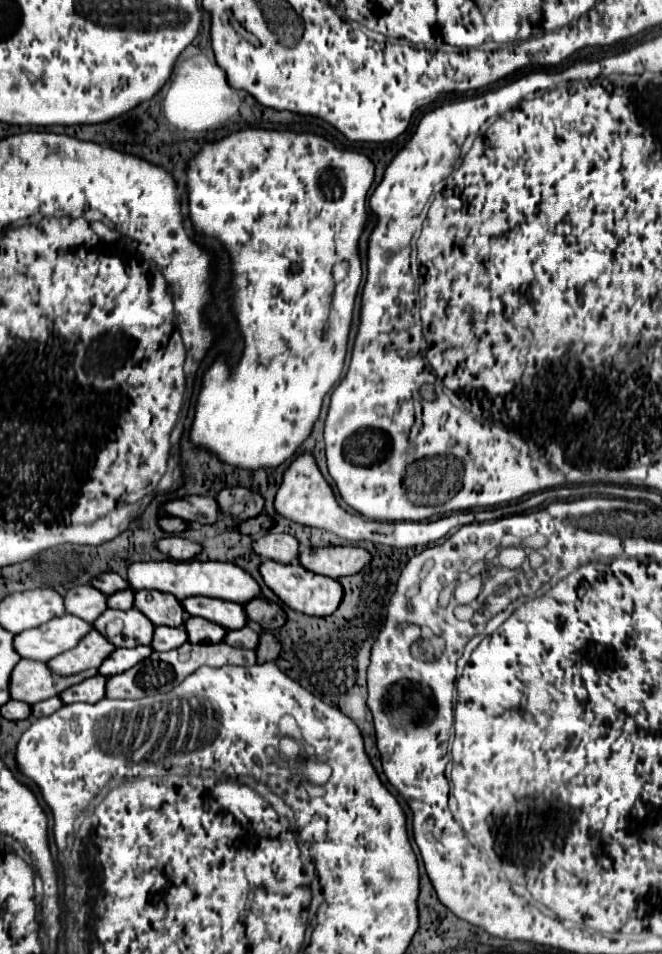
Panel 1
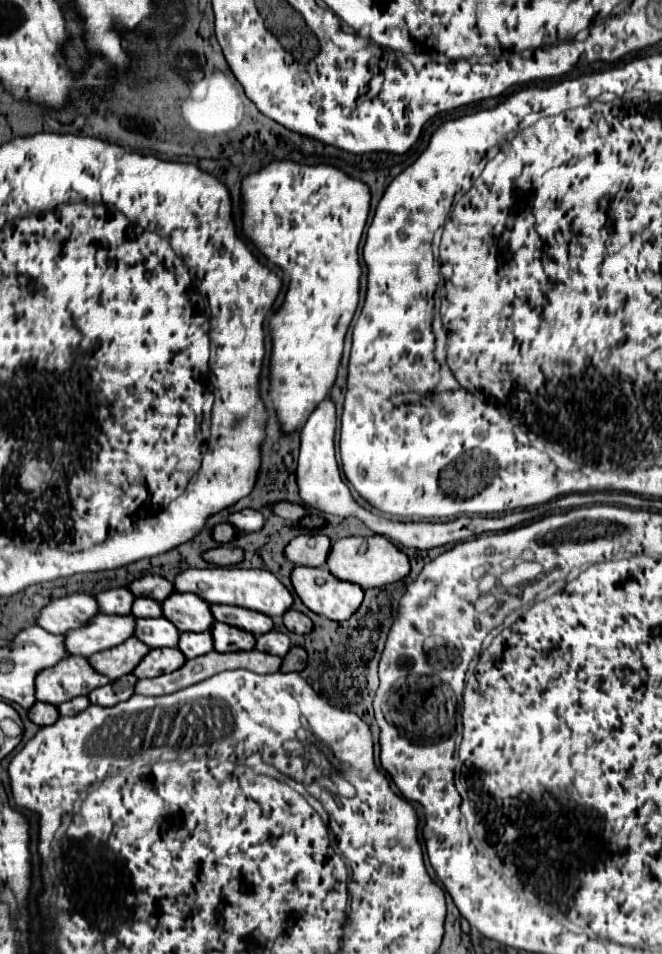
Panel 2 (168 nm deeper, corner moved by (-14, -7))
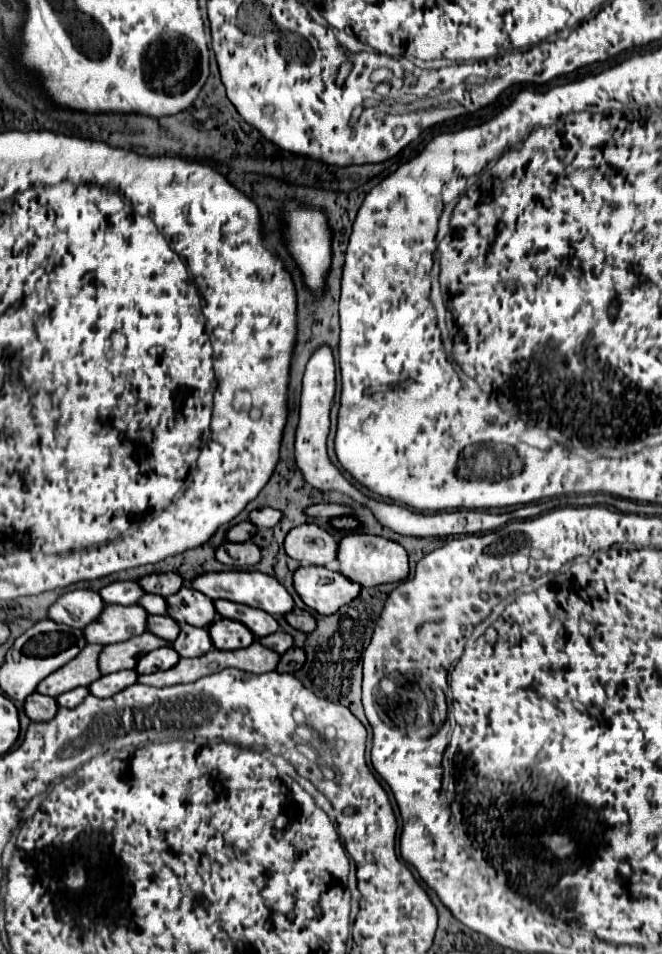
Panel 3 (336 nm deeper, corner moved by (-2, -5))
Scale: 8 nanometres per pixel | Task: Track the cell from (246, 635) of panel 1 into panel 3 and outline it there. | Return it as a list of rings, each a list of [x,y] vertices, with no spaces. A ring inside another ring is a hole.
[[[279,631],[279,633],[273,633],[273,635],[269,635],[269,637],[263,637],[263,639],[259,639],[263,645],[267,645],[269,649],[275,649],[277,653],[285,653],[287,649],[291,649],[293,647],[293,637],[289,635],[289,633],[285,633],[285,631]]]

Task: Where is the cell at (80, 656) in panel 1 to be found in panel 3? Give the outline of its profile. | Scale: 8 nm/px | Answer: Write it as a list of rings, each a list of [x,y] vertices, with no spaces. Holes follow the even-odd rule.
[[[145,631],[143,635],[131,637],[123,643],[107,645],[99,655],[99,669],[103,675],[123,671],[123,669],[135,669],[143,653],[149,653],[159,647],[171,647],[171,643],[163,641],[161,637],[155,637],[155,633],[151,631]]]

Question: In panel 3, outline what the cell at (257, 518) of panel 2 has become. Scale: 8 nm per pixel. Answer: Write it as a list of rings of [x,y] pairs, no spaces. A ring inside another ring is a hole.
[[[271,507],[251,511],[251,523],[257,527],[275,527],[281,519],[283,519],[283,513]]]

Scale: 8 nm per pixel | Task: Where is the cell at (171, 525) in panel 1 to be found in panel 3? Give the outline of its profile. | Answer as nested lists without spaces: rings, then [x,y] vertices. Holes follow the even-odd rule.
[[[245,521],[245,523],[239,523],[227,531],[227,541],[247,541],[255,535],[257,535],[257,527],[253,523]]]

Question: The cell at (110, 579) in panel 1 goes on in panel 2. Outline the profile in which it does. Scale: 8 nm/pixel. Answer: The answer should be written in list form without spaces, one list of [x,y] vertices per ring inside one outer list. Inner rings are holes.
[[[147,575],[141,579],[135,579],[133,583],[127,585],[127,589],[135,595],[135,597],[147,597],[147,599],[155,599],[155,601],[163,601],[173,593],[173,585],[171,581],[157,577],[157,575]]]

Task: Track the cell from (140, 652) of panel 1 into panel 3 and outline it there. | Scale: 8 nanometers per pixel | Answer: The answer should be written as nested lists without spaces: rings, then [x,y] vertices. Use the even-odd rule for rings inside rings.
[[[161,647],[161,649],[155,649],[147,655],[143,655],[137,663],[137,673],[143,675],[143,673],[155,673],[155,671],[163,671],[163,669],[171,669],[173,665],[177,665],[179,661],[179,653],[173,649],[173,647]]]

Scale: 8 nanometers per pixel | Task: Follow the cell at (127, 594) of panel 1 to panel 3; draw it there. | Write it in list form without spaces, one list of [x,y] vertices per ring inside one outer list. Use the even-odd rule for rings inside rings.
[[[147,593],[139,603],[153,615],[165,615],[167,613],[167,601],[163,597],[159,597],[159,595]]]

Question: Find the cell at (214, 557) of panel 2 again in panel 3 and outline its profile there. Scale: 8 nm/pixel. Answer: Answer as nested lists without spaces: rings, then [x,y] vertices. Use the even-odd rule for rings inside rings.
[[[253,541],[245,543],[225,543],[215,553],[217,561],[229,567],[249,567],[257,565],[261,561],[261,549]]]

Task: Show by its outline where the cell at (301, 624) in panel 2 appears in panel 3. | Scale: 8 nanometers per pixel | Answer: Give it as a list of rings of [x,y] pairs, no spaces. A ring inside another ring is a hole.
[[[295,607],[291,613],[287,613],[285,619],[289,621],[291,627],[295,627],[295,629],[299,629],[299,631],[303,631],[303,633],[311,633],[311,631],[315,629],[315,625],[317,625],[315,617],[313,617],[309,611],[301,611],[301,609],[297,609],[297,607]]]

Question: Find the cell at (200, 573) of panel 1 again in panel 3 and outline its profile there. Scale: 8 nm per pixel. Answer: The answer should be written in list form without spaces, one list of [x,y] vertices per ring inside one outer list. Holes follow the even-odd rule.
[[[223,571],[223,573],[203,573],[199,575],[195,581],[191,581],[193,587],[201,593],[205,593],[207,597],[215,599],[227,599],[227,601],[235,601],[235,603],[243,603],[249,607],[257,607],[263,609],[271,615],[285,615],[295,607],[293,597],[289,595],[289,591],[271,575],[265,575],[261,571]]]

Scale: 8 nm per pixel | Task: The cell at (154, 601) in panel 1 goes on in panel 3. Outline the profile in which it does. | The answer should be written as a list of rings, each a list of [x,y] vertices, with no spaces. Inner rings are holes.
[[[183,585],[179,593],[167,597],[167,605],[169,615],[175,621],[189,623],[195,627],[209,627],[217,615],[213,601],[191,585]]]

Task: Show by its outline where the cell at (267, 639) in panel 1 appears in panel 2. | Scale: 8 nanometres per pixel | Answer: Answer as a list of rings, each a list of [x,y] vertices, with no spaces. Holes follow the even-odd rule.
[[[291,647],[291,651],[283,657],[283,663],[281,663],[281,671],[283,673],[289,673],[289,671],[301,671],[305,667],[305,649],[303,647]]]

